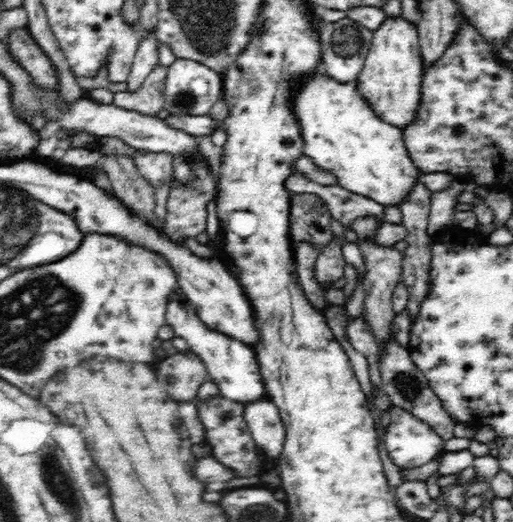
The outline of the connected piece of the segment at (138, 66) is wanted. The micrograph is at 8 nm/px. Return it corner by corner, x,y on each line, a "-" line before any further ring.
154,32
148,33
140,44
135,54
130,74
128,75
127,91
134,92
146,80
146,76
160,64
158,60
158,42

